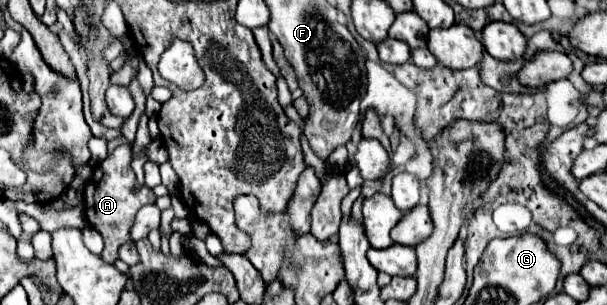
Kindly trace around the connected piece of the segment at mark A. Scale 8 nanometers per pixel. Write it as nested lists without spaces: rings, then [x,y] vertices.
[[[122,144],[118,146],[110,156],[106,156],[98,168],[102,172],[102,178],[100,180],[92,180],[86,184],[84,188],[84,214],[86,214],[86,220],[92,228],[96,228],[102,238],[104,238],[104,252],[102,252],[102,260],[112,264],[116,258],[118,258],[118,248],[130,240],[128,232],[130,232],[130,226],[132,226],[132,220],[134,220],[134,214],[146,206],[146,204],[152,204],[154,202],[154,192],[150,188],[140,188],[138,192],[134,190],[136,186],[136,176],[134,176],[134,170],[130,166],[130,160],[132,160],[132,148],[130,144]]]

